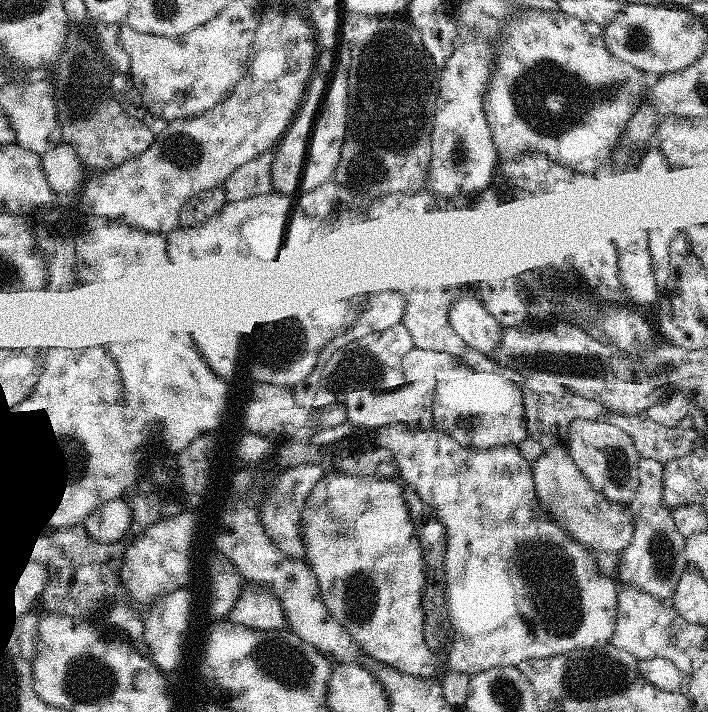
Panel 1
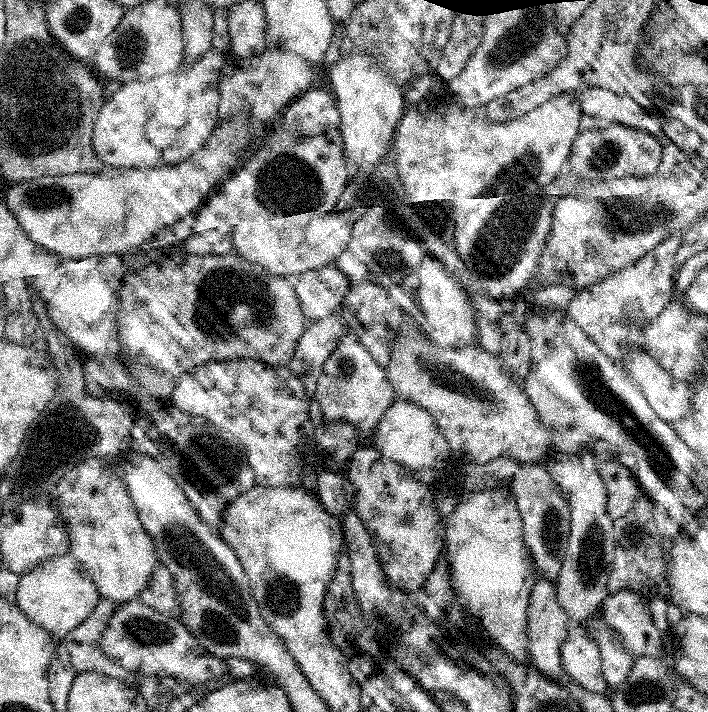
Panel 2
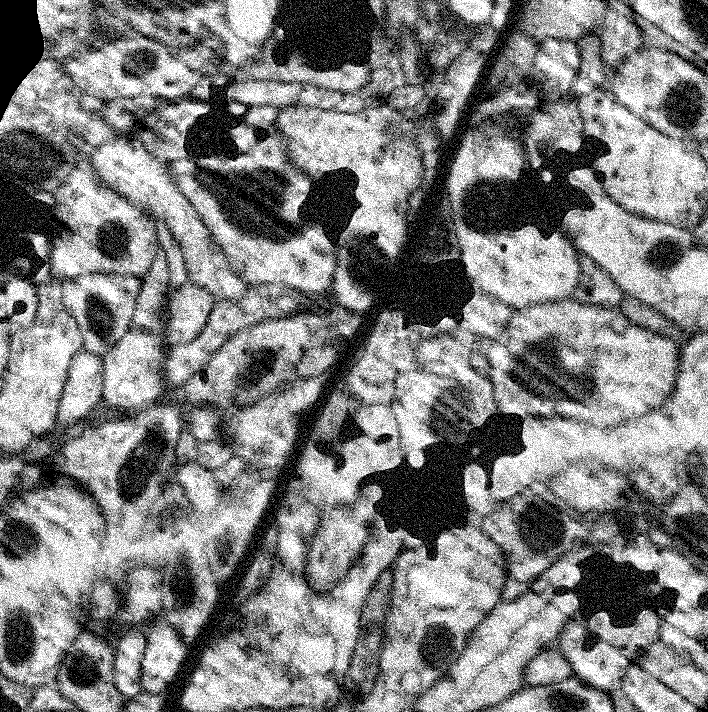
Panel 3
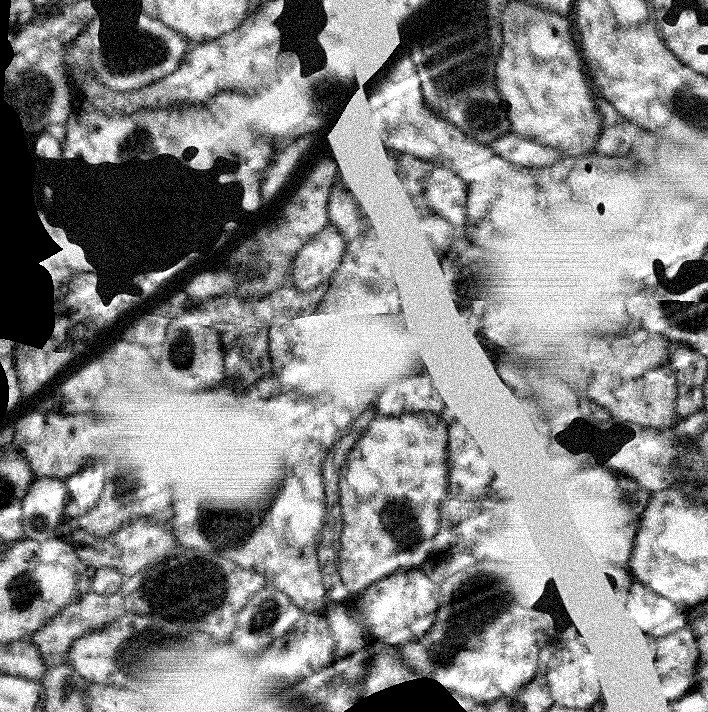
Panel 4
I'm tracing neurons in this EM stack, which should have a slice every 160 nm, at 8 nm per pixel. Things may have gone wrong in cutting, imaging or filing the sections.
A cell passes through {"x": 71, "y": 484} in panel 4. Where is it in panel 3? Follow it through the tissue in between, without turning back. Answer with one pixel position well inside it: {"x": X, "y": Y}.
{"x": 164, "y": 658}

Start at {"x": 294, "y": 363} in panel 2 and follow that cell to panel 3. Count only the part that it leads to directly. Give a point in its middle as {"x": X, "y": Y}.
{"x": 461, "y": 356}

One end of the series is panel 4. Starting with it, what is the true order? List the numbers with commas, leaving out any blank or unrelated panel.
4, 1, 3, 2

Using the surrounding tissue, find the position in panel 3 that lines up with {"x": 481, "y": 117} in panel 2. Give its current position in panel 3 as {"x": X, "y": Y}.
{"x": 365, "y": 132}

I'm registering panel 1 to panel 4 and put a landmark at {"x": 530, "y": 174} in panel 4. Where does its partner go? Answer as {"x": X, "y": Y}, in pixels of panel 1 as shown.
{"x": 322, "y": 207}

